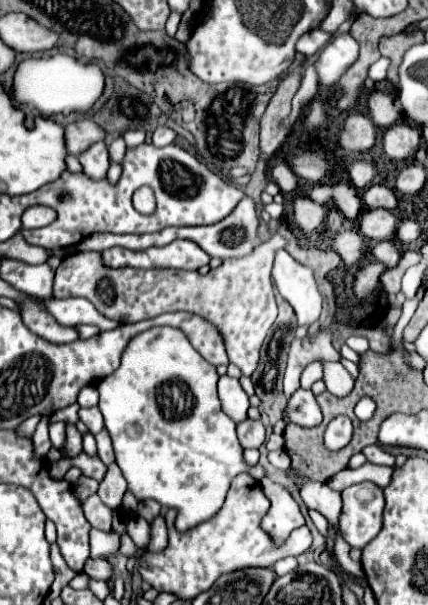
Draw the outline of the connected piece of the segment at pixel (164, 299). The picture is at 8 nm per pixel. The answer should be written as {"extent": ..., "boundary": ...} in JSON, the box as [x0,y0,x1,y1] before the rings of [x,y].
{"extent":[54,237,284,377],"boundary":[[[280,237],[260,243],[250,255],[242,259],[226,259],[220,267],[210,269],[208,275],[182,269],[112,269],[104,265],[98,251],[70,253],[56,269],[54,297],[84,297],[92,301],[104,317],[122,323],[152,319],[168,311],[196,313],[220,329],[230,363],[234,363],[242,375],[250,377],[258,365],[262,341],[278,315],[272,285],[272,265],[282,243],[284,241]]]}

